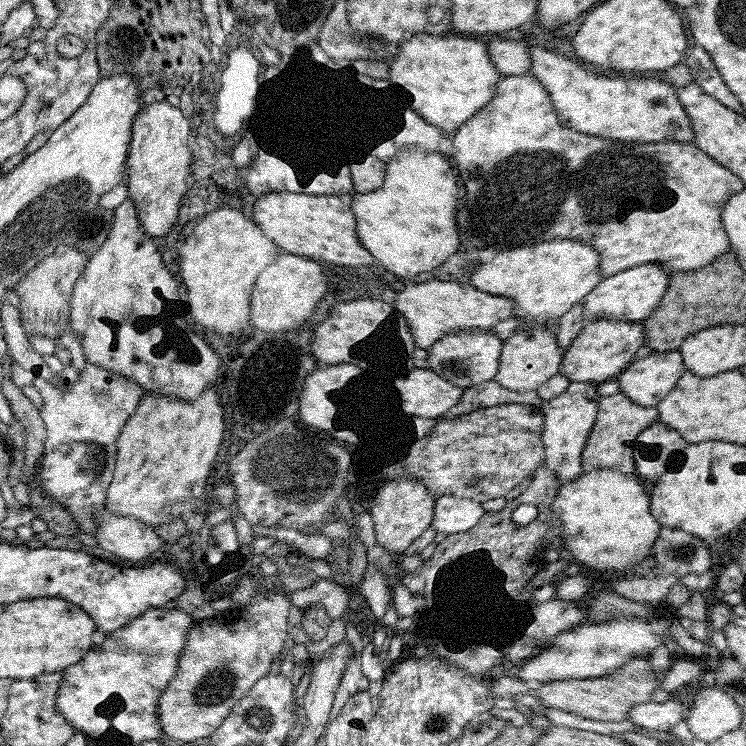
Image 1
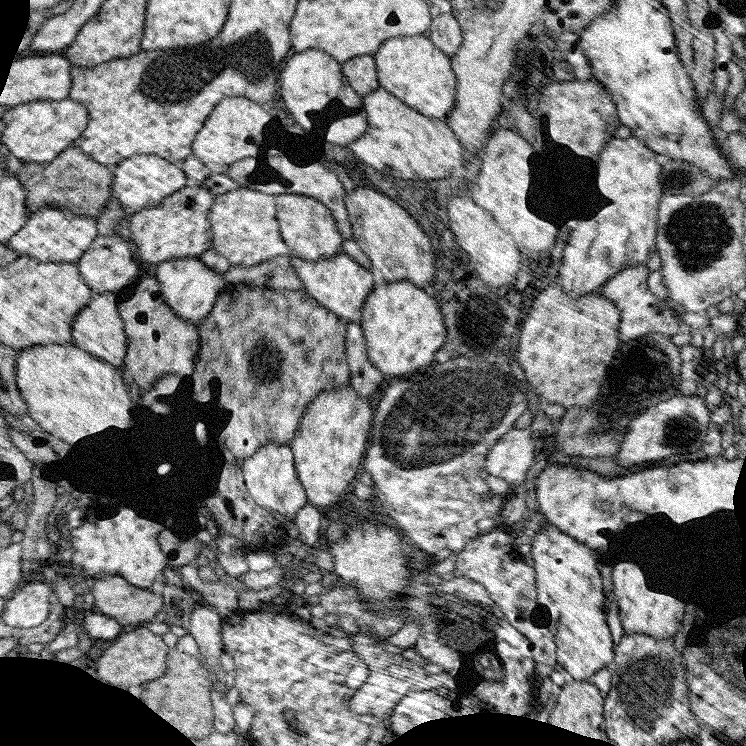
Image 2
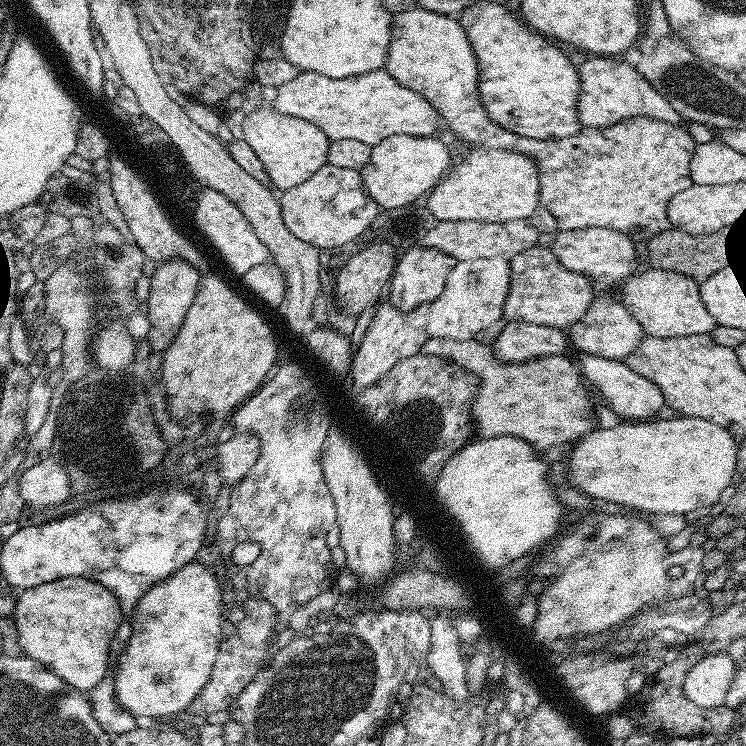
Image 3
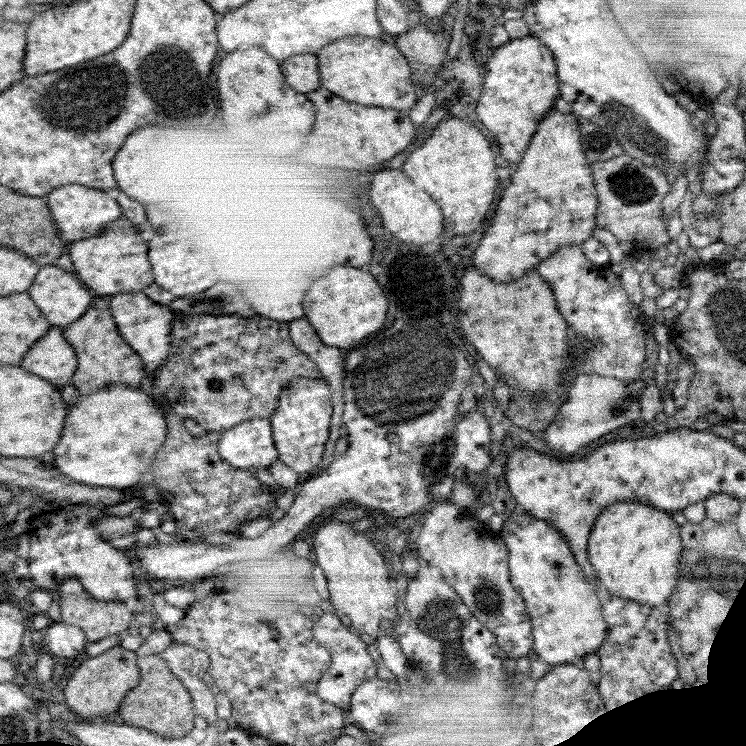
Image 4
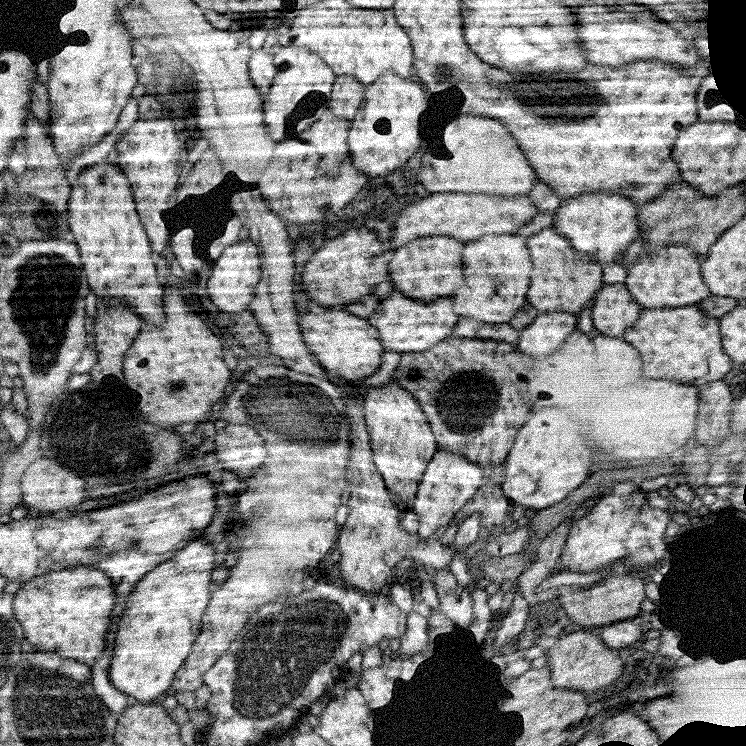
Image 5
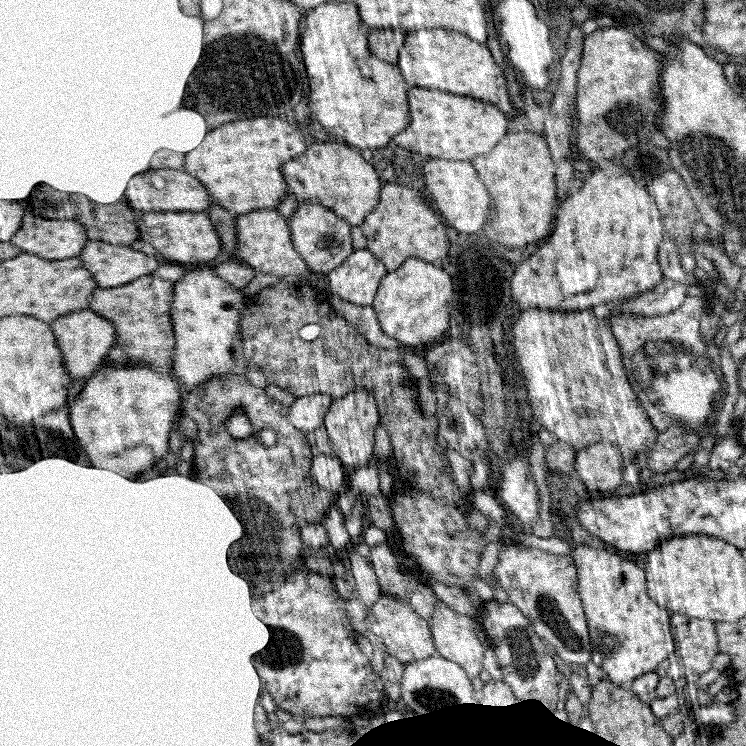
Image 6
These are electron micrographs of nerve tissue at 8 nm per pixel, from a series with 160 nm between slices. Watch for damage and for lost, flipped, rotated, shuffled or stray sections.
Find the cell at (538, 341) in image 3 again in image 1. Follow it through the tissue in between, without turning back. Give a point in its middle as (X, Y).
(567, 416)

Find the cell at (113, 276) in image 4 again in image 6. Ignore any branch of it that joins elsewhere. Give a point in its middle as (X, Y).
(189, 241)

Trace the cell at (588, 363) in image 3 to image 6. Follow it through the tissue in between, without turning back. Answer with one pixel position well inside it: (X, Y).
(87, 339)

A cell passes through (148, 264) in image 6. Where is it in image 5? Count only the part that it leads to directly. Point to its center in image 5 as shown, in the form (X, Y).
(611, 313)

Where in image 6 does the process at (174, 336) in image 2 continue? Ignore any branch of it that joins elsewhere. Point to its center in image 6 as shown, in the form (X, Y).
(139, 308)

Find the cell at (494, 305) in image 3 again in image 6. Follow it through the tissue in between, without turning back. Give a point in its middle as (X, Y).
(265, 246)

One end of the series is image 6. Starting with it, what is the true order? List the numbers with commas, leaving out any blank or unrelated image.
6, 1, 4, 2, 5, 3

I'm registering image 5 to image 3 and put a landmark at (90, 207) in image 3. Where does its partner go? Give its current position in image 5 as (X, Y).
(43, 223)

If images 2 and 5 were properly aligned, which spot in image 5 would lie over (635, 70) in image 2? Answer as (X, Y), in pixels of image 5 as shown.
(83, 98)

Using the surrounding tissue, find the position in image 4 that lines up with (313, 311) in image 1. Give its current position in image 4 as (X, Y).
(378, 226)

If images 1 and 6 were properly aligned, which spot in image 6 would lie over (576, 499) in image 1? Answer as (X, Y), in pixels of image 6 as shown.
(179, 388)

